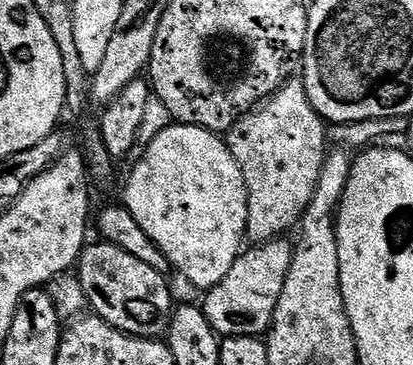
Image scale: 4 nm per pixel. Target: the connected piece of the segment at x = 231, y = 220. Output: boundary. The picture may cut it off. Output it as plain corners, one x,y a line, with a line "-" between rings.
171,122
168,125
168,128
161,129
148,142
147,149
143,152
143,157
136,162
135,169
132,170
131,177
127,180
127,189
123,192
122,203
129,210
129,214
133,214
133,218
137,218
137,226
141,226
141,230
145,230
145,234
149,234
151,241
163,251
168,265
172,269
176,268
193,287
209,290
213,286
217,286
217,282
221,282
221,278
225,278
225,274
229,274
233,262
245,248
247,219
249,218
249,202
247,201
245,178
241,174
241,166
237,166
233,154
227,149
226,139
222,135
210,132
207,128
199,128
195,124

